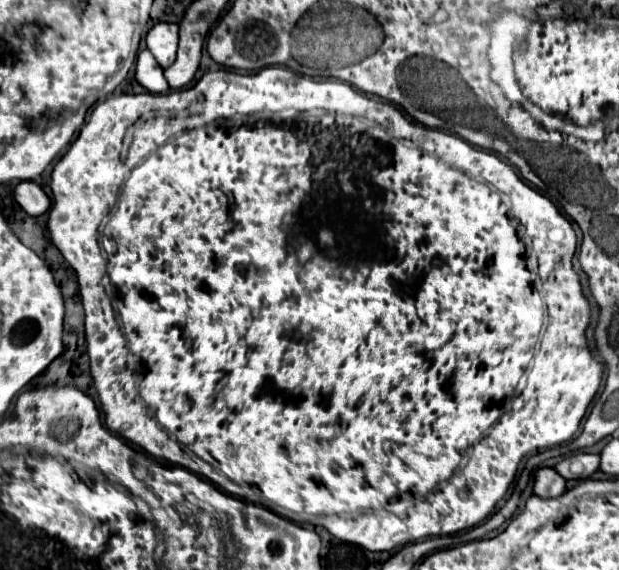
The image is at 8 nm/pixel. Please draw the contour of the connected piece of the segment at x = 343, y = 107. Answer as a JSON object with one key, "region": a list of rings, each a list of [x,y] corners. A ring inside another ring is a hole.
{"region":[[[265,67],[265,69],[261,69],[261,71],[259,71],[259,73],[245,73],[245,75],[241,75],[241,73],[238,73],[238,72],[235,72],[235,71],[223,71],[223,69],[221,69],[221,71],[215,71],[215,72],[208,72],[208,73],[205,73],[205,75],[203,75],[203,77],[201,77],[201,79],[199,79],[199,83],[197,83],[197,85],[195,85],[195,87],[191,87],[191,89],[185,89],[185,91],[183,91],[183,89],[179,89],[179,91],[169,91],[169,93],[163,93],[163,95],[153,95],[153,93],[141,93],[141,95],[119,95],[119,97],[111,97],[111,99],[107,99],[107,101],[103,101],[103,103],[99,103],[99,105],[97,105],[97,107],[95,107],[95,109],[93,109],[93,113],[91,113],[91,117],[89,117],[89,121],[87,121],[87,123],[85,123],[85,125],[83,125],[83,129],[81,129],[81,133],[79,133],[79,137],[77,137],[77,141],[75,141],[75,143],[73,143],[73,145],[71,145],[71,149],[69,149],[69,151],[67,151],[67,155],[65,155],[65,157],[63,157],[63,159],[61,159],[61,161],[59,161],[59,163],[57,163],[57,165],[55,165],[55,169],[53,169],[53,173],[51,173],[51,189],[53,189],[53,195],[55,195],[55,203],[53,203],[53,207],[51,207],[51,211],[49,211],[49,223],[47,223],[47,227],[49,227],[49,233],[51,233],[51,239],[53,239],[53,243],[55,243],[55,247],[57,247],[57,249],[59,249],[59,251],[61,251],[61,255],[63,255],[63,257],[65,257],[65,261],[67,261],[67,263],[69,263],[69,265],[71,265],[71,267],[73,267],[73,269],[75,269],[75,271],[77,271],[77,277],[79,277],[79,285],[81,285],[81,297],[83,297],[83,307],[85,307],[85,340],[86,340],[86,353],[87,353],[87,355],[89,355],[89,363],[91,363],[91,377],[93,377],[93,385],[95,385],[95,389],[97,389],[97,393],[99,393],[99,401],[101,401],[101,405],[103,405],[103,411],[105,411],[105,421],[107,421],[107,427],[109,427],[109,429],[113,429],[113,431],[117,431],[117,433],[119,433],[119,435],[121,435],[121,437],[125,437],[125,439],[129,439],[129,441],[133,441],[133,443],[135,443],[135,445],[139,445],[139,447],[141,447],[141,449],[145,449],[145,451],[147,451],[147,453],[151,453],[151,455],[153,455],[153,457],[155,457],[155,459],[165,459],[165,461],[169,461],[169,463],[175,463],[175,465],[181,465],[181,467],[185,467],[185,469],[189,469],[189,471],[193,471],[193,473],[197,473],[197,475],[203,475],[203,477],[207,477],[207,479],[209,479],[209,481],[213,481],[213,483],[215,483],[215,485],[219,485],[219,487],[221,487],[221,489],[223,489],[223,491],[227,491],[227,493],[231,493],[231,495],[233,495],[233,496],[235,496],[235,497],[238,497],[238,498],[241,498],[241,495],[243,495],[243,497],[245,497],[245,487],[239,487],[239,485],[251,485],[251,487],[247,487],[247,501],[253,501],[253,503],[259,503],[259,505],[271,505],[271,507],[274,507],[274,508],[273,508],[273,509],[274,509],[274,511],[275,511],[275,512],[276,512],[276,513],[278,513],[278,514],[279,514],[279,515],[280,515],[280,516],[283,516],[283,517],[285,517],[285,518],[287,518],[287,519],[289,519],[289,520],[291,520],[291,521],[293,521],[293,522],[295,522],[295,523],[298,523],[298,524],[305,524],[305,523],[309,523],[309,524],[313,524],[313,525],[321,525],[321,527],[325,527],[325,529],[327,529],[327,531],[329,531],[329,533],[331,533],[331,535],[333,535],[333,537],[337,537],[337,539],[341,539],[341,541],[347,541],[347,543],[353,543],[353,545],[361,545],[361,547],[365,547],[365,549],[369,549],[369,551],[389,551],[389,549],[393,549],[393,547],[403,547],[403,545],[407,545],[407,543],[413,543],[413,541],[419,541],[419,539],[425,539],[425,537],[433,537],[433,535],[453,535],[453,533],[457,533],[457,531],[463,531],[463,529],[469,529],[469,527],[475,527],[475,525],[477,525],[477,523],[481,523],[481,521],[483,521],[483,519],[485,519],[485,517],[487,517],[487,515],[489,515],[489,513],[491,513],[491,511],[493,511],[493,509],[495,509],[495,505],[497,505],[497,501],[501,501],[501,499],[503,499],[503,495],[505,495],[505,493],[507,493],[507,487],[509,487],[509,485],[511,485],[511,481],[513,481],[513,479],[515,479],[515,473],[517,473],[517,465],[519,465],[519,461],[521,461],[521,459],[523,459],[523,457],[525,457],[525,455],[527,455],[527,453],[533,453],[533,451],[537,451],[537,449],[549,449],[549,447],[553,447],[553,445],[561,445],[561,443],[565,443],[565,441],[569,441],[569,439],[571,439],[571,437],[573,437],[573,435],[575,435],[575,433],[577,433],[577,429],[579,429],[579,423],[581,423],[581,419],[583,419],[583,415],[585,415],[585,411],[587,411],[587,407],[589,407],[589,403],[591,403],[591,399],[593,399],[593,397],[595,397],[595,393],[597,393],[597,389],[599,389],[599,385],[601,385],[601,375],[603,375],[603,365],[601,365],[601,363],[597,363],[597,361],[595,361],[595,359],[593,359],[593,355],[591,355],[591,349],[589,349],[589,347],[587,347],[587,343],[585,343],[585,329],[587,329],[587,325],[589,325],[589,317],[591,317],[591,315],[589,315],[589,303],[587,303],[587,299],[585,299],[585,297],[583,297],[583,291],[581,291],[581,283],[579,283],[579,275],[577,275],[577,273],[575,273],[575,271],[573,271],[573,265],[571,265],[571,259],[573,259],[573,255],[575,255],[575,243],[577,243],[577,237],[575,237],[575,233],[573,233],[573,229],[571,229],[571,225],[569,225],[569,221],[567,221],[567,219],[565,219],[565,217],[563,217],[563,215],[561,215],[561,213],[559,213],[559,209],[557,209],[557,207],[555,207],[555,205],[553,205],[553,203],[551,203],[551,201],[549,201],[549,199],[547,199],[547,197],[543,197],[543,195],[539,195],[539,193],[537,193],[537,191],[535,191],[535,189],[531,189],[531,187],[529,187],[529,185],[525,185],[525,183],[523,183],[523,181],[521,181],[521,179],[519,179],[519,175],[515,175],[515,171],[513,171],[513,167],[512,167],[512,166],[511,166],[511,165],[508,165],[508,164],[507,164],[507,163],[506,163],[506,162],[505,162],[505,161],[504,161],[504,160],[502,160],[502,159],[499,159],[499,157],[497,157],[497,155],[495,155],[495,154],[494,154],[494,153],[490,153],[490,152],[487,152],[487,151],[486,151],[486,150],[484,150],[484,151],[483,151],[483,150],[482,150],[482,149],[477,149],[477,147],[473,147],[473,146],[472,146],[472,145],[469,145],[469,143],[467,143],[467,141],[463,141],[463,139],[461,139],[461,138],[459,138],[459,137],[457,137],[457,136],[456,136],[456,135],[451,135],[451,134],[447,134],[447,133],[444,133],[444,132],[442,132],[442,131],[439,131],[439,130],[438,130],[438,129],[435,129],[435,128],[428,128],[428,127],[425,127],[425,126],[422,126],[422,125],[421,125],[421,124],[419,124],[419,123],[417,123],[417,122],[414,122],[414,121],[412,121],[412,120],[411,120],[411,119],[409,119],[409,118],[408,118],[408,117],[407,117],[407,116],[405,116],[405,115],[403,115],[403,113],[402,113],[402,112],[401,112],[401,111],[397,111],[397,107],[395,107],[395,105],[392,105],[392,104],[391,104],[391,103],[387,103],[387,102],[384,102],[384,101],[378,101],[378,100],[376,100],[376,99],[374,99],[374,98],[373,98],[373,97],[371,97],[371,96],[368,96],[368,95],[366,95],[366,94],[364,94],[364,93],[362,93],[362,92],[360,92],[360,91],[358,91],[358,90],[357,90],[357,89],[356,89],[356,88],[354,88],[354,87],[353,87],[353,86],[352,86],[352,85],[350,85],[350,84],[348,84],[348,83],[341,83],[341,81],[340,81],[340,80],[338,80],[338,79],[335,79],[335,78],[332,78],[332,77],[328,77],[328,78],[322,78],[322,79],[313,79],[313,78],[311,78],[311,77],[309,77],[309,76],[305,76],[305,77],[303,77],[303,75],[297,75],[297,73],[293,73],[293,71],[292,71],[292,70],[291,70],[291,69],[283,69],[283,67]],[[137,119],[143,119],[143,121],[145,121],[145,125],[155,125],[155,147],[147,147],[147,149],[151,149],[151,153],[149,153],[149,155],[147,155],[147,157],[145,157],[145,159],[143,159],[143,161],[141,161],[141,163],[139,163],[139,165],[137,165],[137,167],[135,167],[135,169],[131,169],[131,171],[127,171],[127,167],[125,167],[125,163],[123,163],[123,161],[121,161],[121,147],[123,147],[123,137],[125,137],[125,131],[127,131],[127,127],[129,127],[129,125],[133,125],[133,123],[135,123],[135,121],[137,121]],[[107,215],[109,215],[109,221],[107,221],[107,225],[105,225],[105,231],[103,231],[103,234],[102,234],[102,236],[101,236],[101,243],[102,243],[102,246],[103,246],[103,248],[104,248],[104,250],[105,250],[105,251],[106,251],[106,254],[107,254],[107,259],[106,259],[106,260],[107,260],[107,275],[109,275],[109,277],[111,277],[111,283],[113,283],[113,287],[115,287],[115,299],[117,299],[117,301],[123,301],[123,303],[115,303],[115,309],[117,309],[117,311],[115,311],[115,309],[113,309],[113,305],[111,305],[111,297],[109,297],[109,295],[107,295],[107,291],[105,291],[105,287],[103,287],[103,283],[101,283],[101,279],[103,279],[103,275],[105,275],[105,271],[103,271],[103,267],[101,267],[101,249],[99,249],[99,241],[97,241],[97,231],[99,231],[99,223],[101,223],[101,221],[103,221],[103,219],[105,219],[105,217],[107,217]],[[522,377],[524,377],[524,378],[526,378],[526,379],[527,379],[527,385],[525,385],[525,389],[523,389],[523,391],[521,391],[521,393],[519,393],[519,397],[517,397],[517,399],[515,399],[515,387],[517,387],[517,383],[519,383],[519,379],[521,379],[521,378],[522,378]],[[195,455],[199,455],[199,457],[201,457],[201,459],[205,459],[205,461],[207,461],[207,463],[211,463],[211,465],[213,465],[213,469],[199,469],[199,467],[195,467],[195,465],[191,465],[191,463],[189,463],[189,461],[193,461],[193,459],[195,459]]]}

